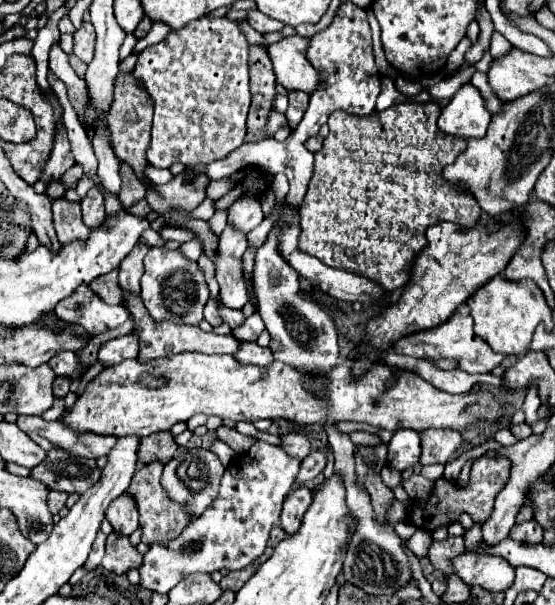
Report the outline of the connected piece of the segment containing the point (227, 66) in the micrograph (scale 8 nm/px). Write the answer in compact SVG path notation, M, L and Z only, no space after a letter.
M204 16L198 18L194 22L190 22L186 28L170 32L160 44L148 46L146 50L140 52L136 66L132 70L134 78L142 82L146 94L152 98L154 102L154 122L152 122L152 138L150 138L150 148L146 150L146 160L150 166L154 168L170 168L174 162L182 162L184 166L196 166L196 164L210 164L214 160L222 160L224 156L228 156L232 150L236 150L246 136L246 114L248 114L248 100L250 100L250 90L248 90L248 42L244 38L244 34L238 28L236 20L230 18L212 18L212 16Z

